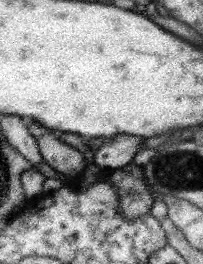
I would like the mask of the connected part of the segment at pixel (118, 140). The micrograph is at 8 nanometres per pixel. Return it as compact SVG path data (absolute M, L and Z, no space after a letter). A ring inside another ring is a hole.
M118 134L112 138L110 144L95 147L93 165L106 170L123 168L133 162L146 139L132 134Z

